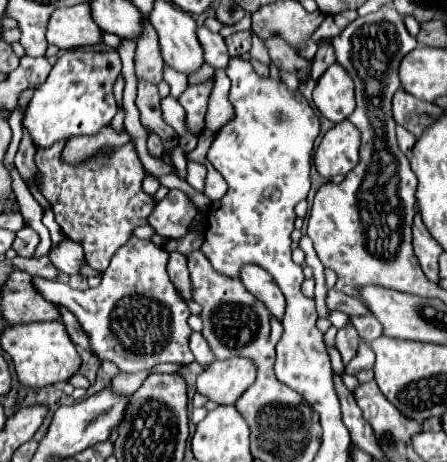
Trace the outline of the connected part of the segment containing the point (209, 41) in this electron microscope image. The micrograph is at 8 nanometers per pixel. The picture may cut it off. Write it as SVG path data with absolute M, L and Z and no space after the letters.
M206 26L198 28L198 40L204 48L204 60L216 70L226 70L226 64L230 62L228 46L220 34L210 32Z

